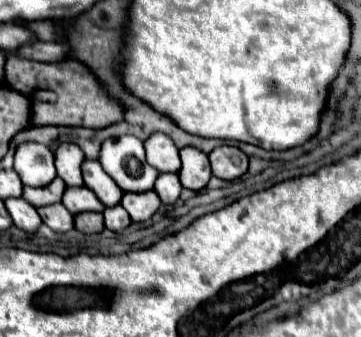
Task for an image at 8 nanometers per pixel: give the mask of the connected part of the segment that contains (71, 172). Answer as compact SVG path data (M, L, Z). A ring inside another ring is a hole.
M66 142L66 144L60 144L58 150L54 152L54 158L56 158L56 170L58 170L58 176L66 182L66 186L82 186L84 180L82 180L82 162L84 162L84 152L72 144L72 142Z

